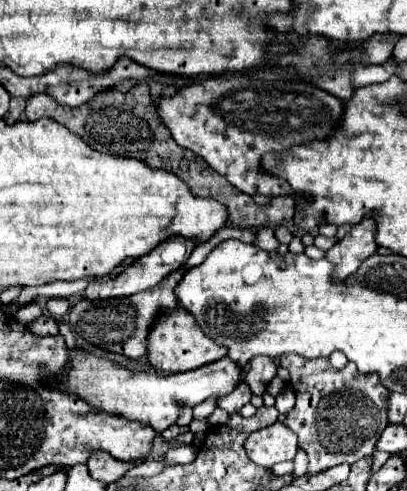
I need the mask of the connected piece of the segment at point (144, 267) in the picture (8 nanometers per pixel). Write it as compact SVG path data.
M171 237L169 241L163 241L161 245L157 245L157 249L153 249L153 253L147 253L145 257L139 257L133 265L129 265L121 275L117 275L115 279L107 281L107 283L91 283L85 291L85 297L93 299L109 299L109 297L129 297L133 293L151 289L153 285L157 285L157 281L161 281L163 277L167 277L169 273L177 271L181 265L185 265L185 261L189 259L191 251L195 249L195 241L191 239L183 239L183 237Z

